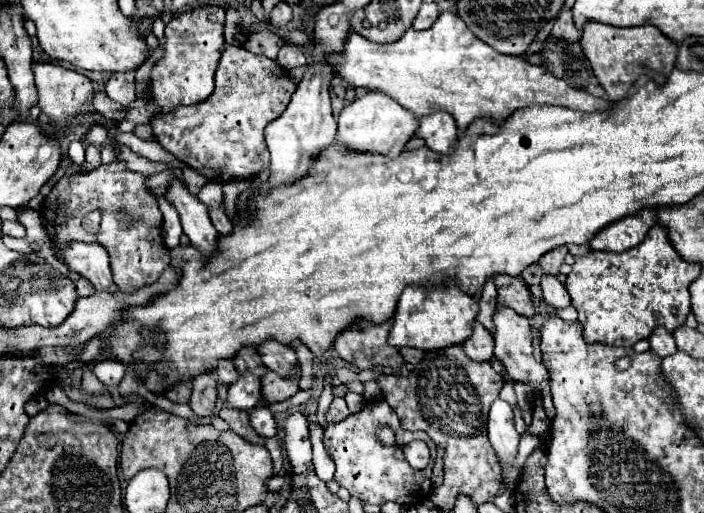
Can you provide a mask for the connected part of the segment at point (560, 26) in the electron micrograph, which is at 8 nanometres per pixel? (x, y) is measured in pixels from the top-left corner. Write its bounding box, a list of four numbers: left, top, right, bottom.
[551,6,581,42]

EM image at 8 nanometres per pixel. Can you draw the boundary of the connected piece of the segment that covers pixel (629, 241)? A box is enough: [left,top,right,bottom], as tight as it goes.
[589,208,657,252]

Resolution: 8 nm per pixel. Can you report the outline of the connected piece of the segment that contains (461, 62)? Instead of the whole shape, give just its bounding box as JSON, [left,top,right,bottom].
[327,12,609,130]

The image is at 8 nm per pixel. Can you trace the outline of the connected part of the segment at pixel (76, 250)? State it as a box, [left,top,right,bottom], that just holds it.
[55,242,117,292]

